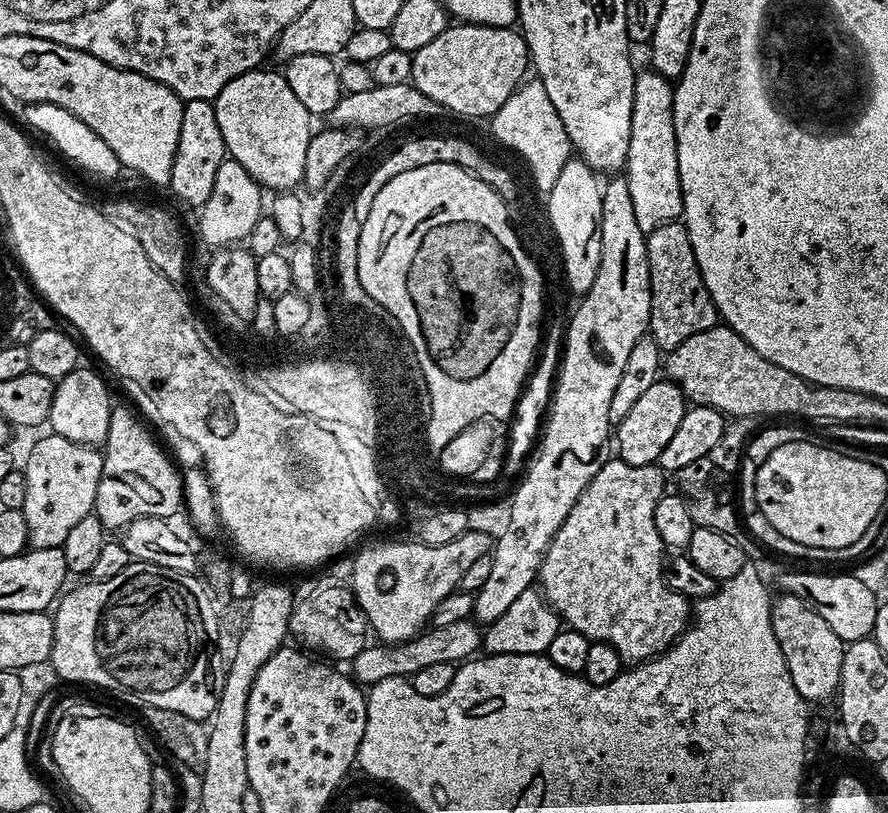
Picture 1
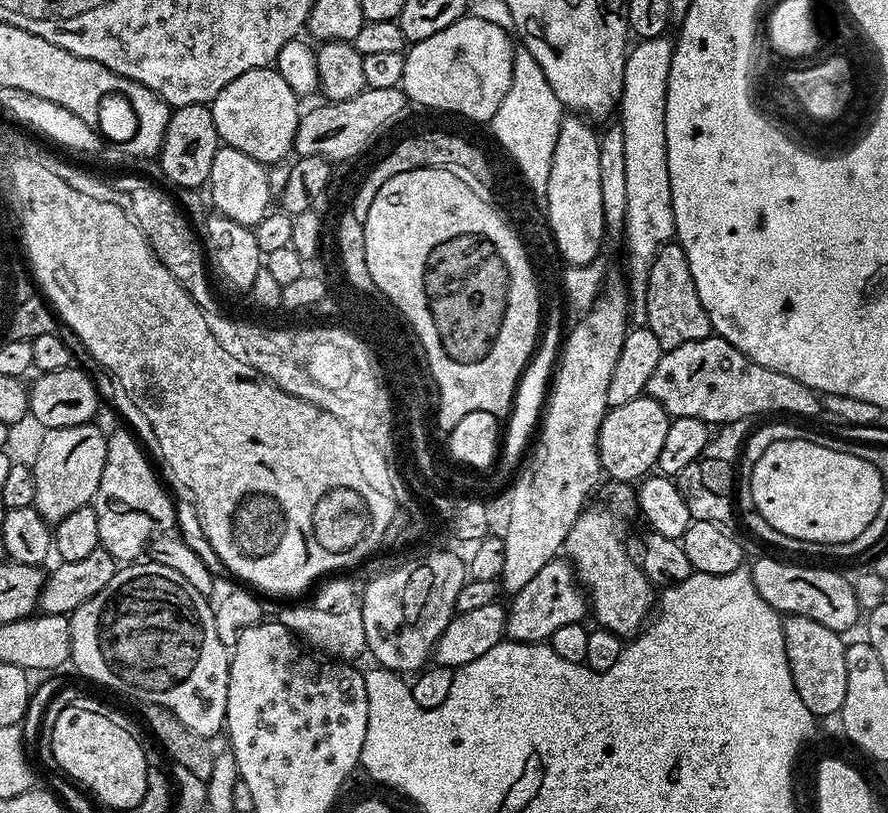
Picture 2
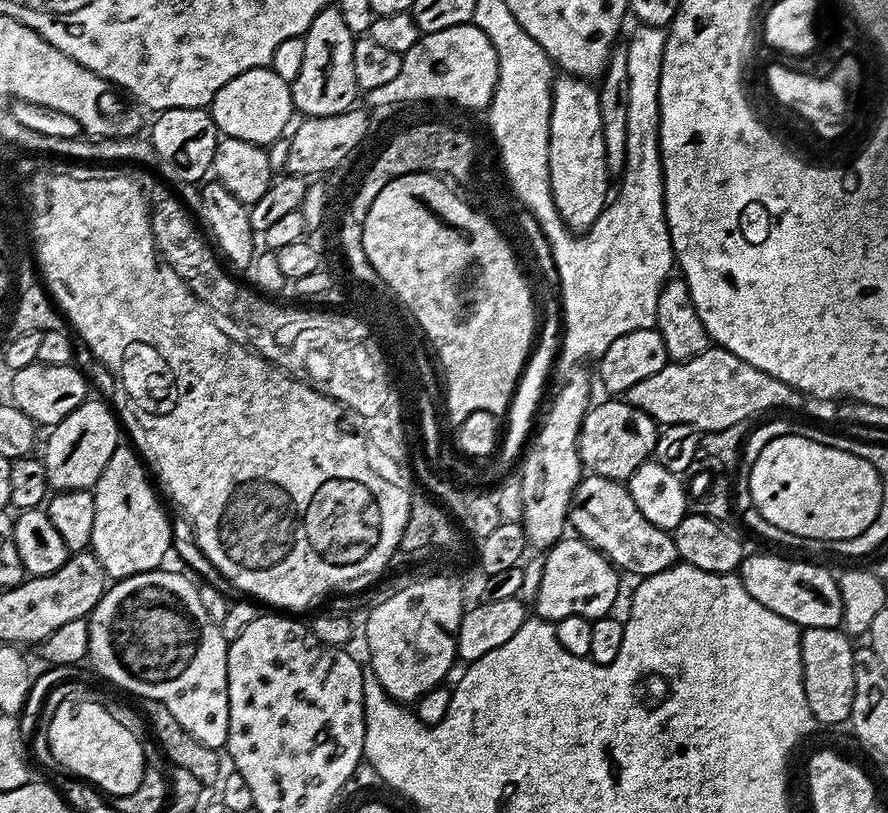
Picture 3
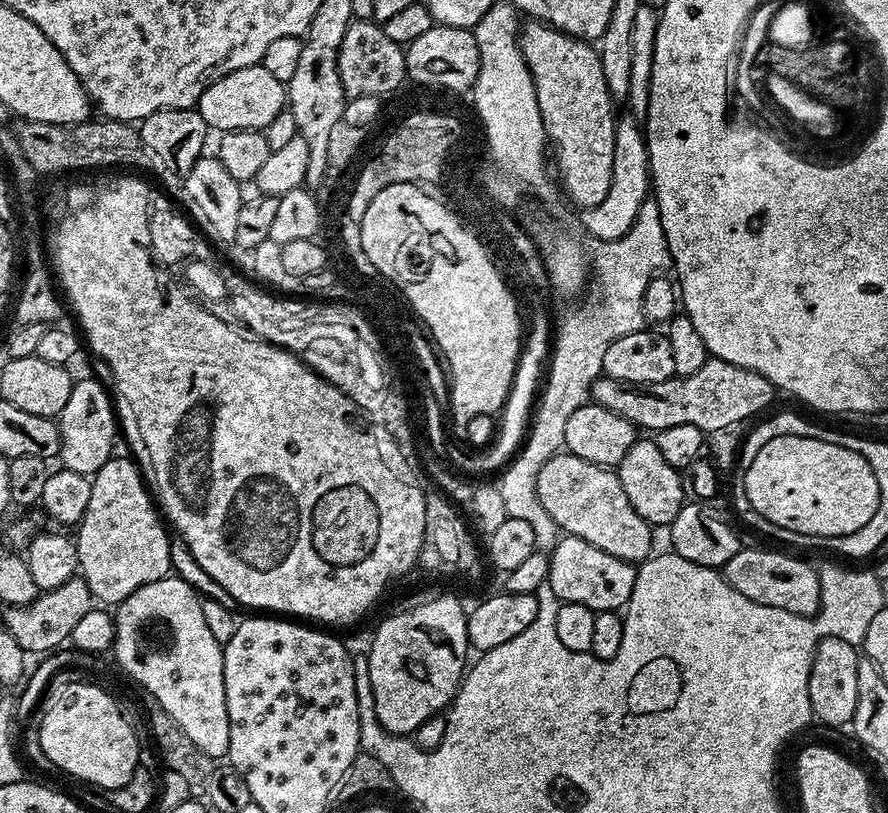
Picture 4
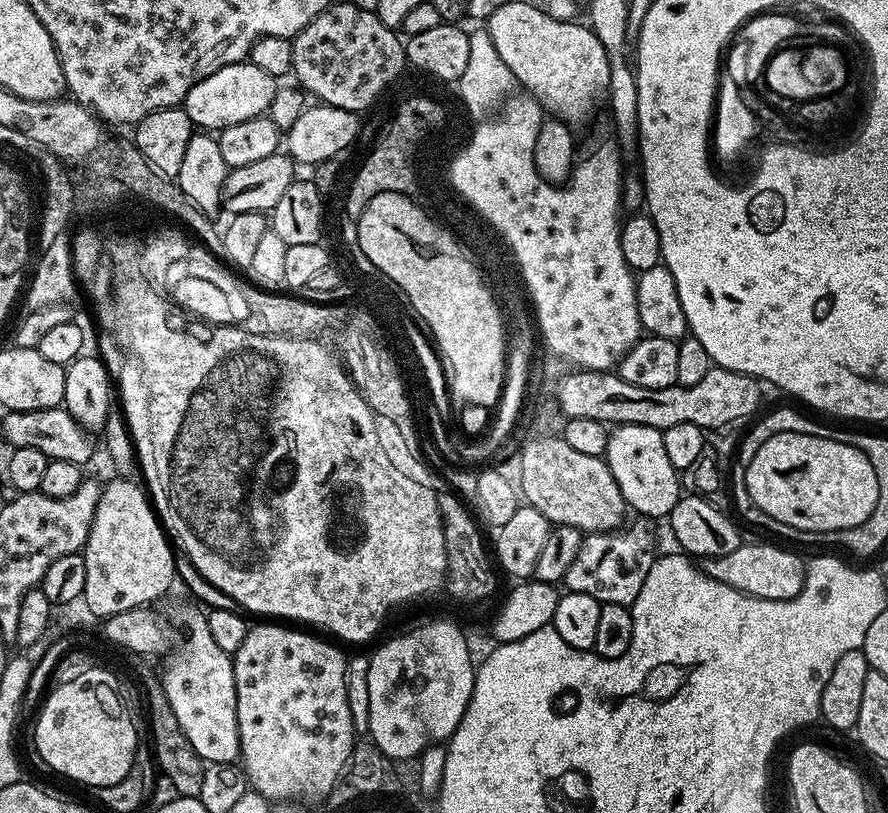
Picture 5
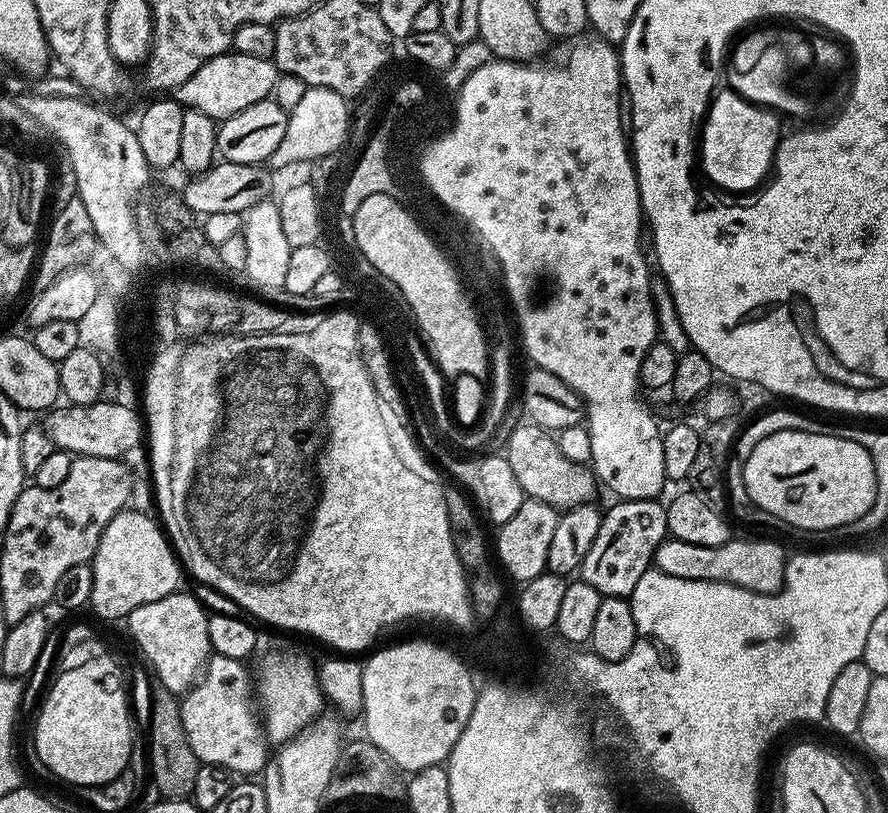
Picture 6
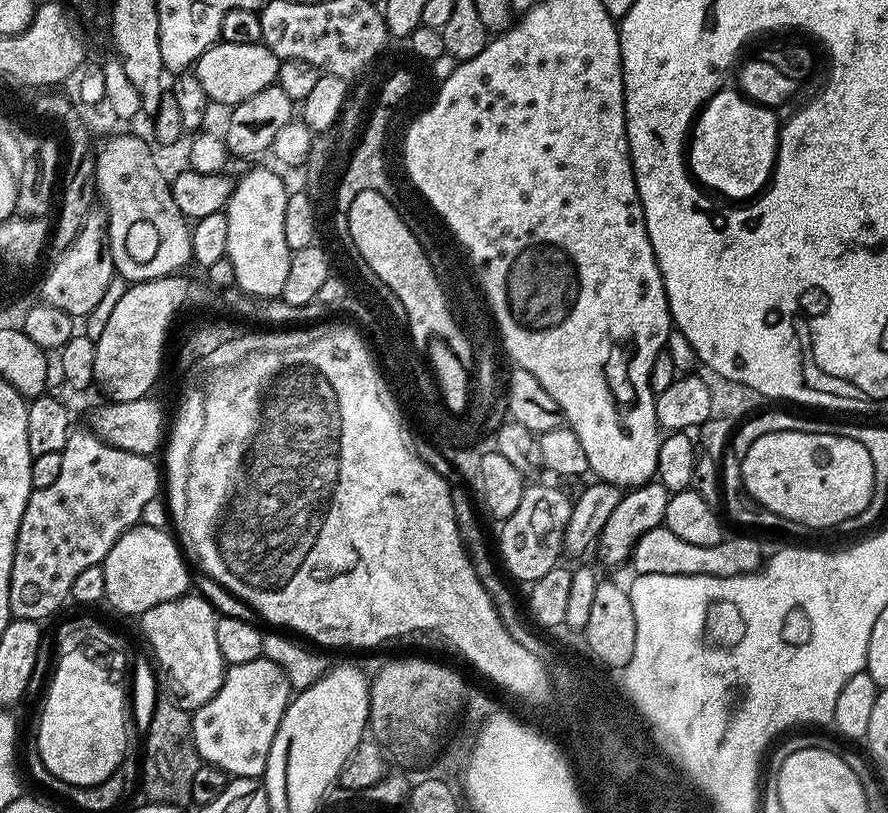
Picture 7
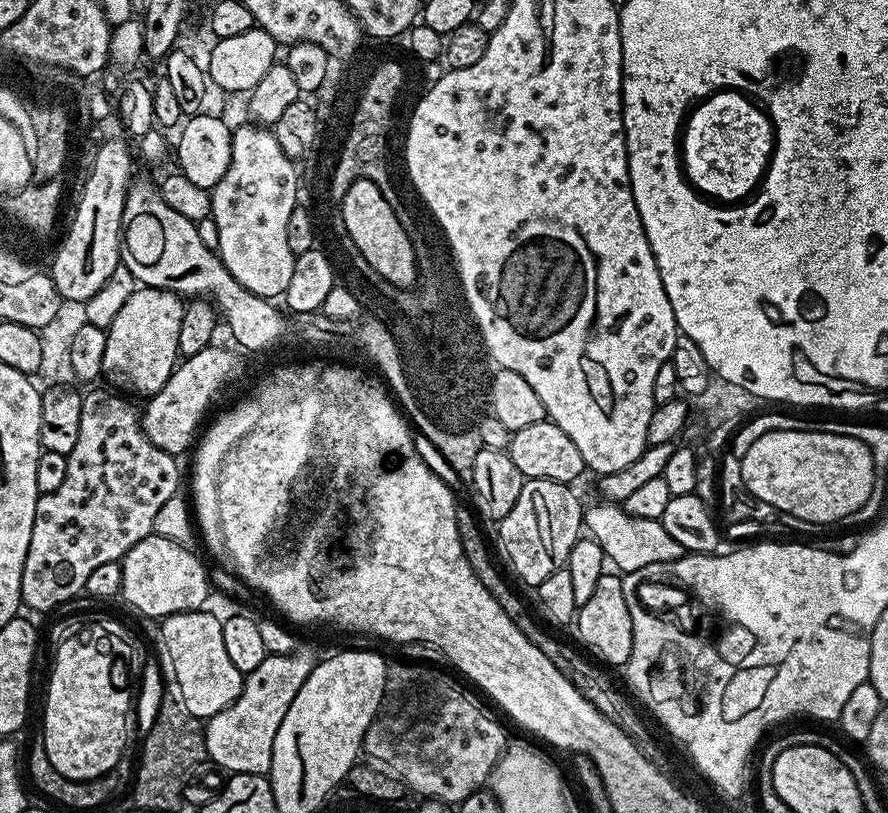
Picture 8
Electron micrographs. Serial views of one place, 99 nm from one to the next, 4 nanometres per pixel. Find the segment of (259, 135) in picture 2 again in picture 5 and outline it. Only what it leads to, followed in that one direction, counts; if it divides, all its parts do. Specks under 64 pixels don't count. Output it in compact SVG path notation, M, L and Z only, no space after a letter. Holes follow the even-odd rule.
M251 62L231 64L222 66L222 70L214 70L210 78L199 80L190 94L186 94L182 107L197 129L223 130L265 115L274 102L277 87L277 77L266 74L266 70L258 70Z

